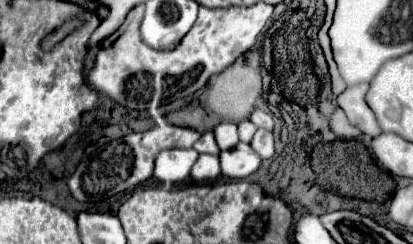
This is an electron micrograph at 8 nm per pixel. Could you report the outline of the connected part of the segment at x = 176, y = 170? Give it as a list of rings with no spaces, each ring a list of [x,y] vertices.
[[[165,149],[155,159],[155,177],[159,181],[181,183],[191,175],[199,153],[195,149]]]

